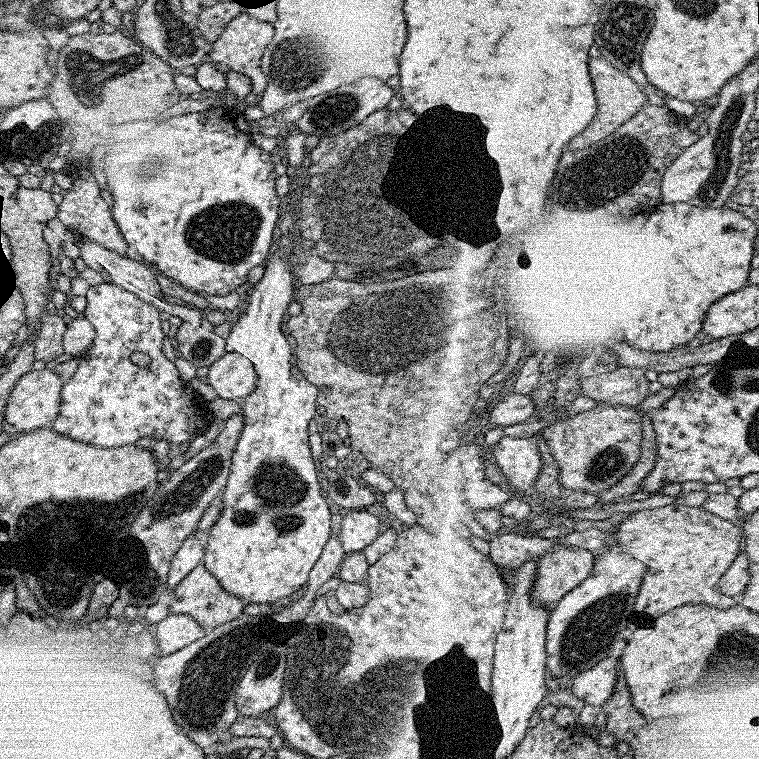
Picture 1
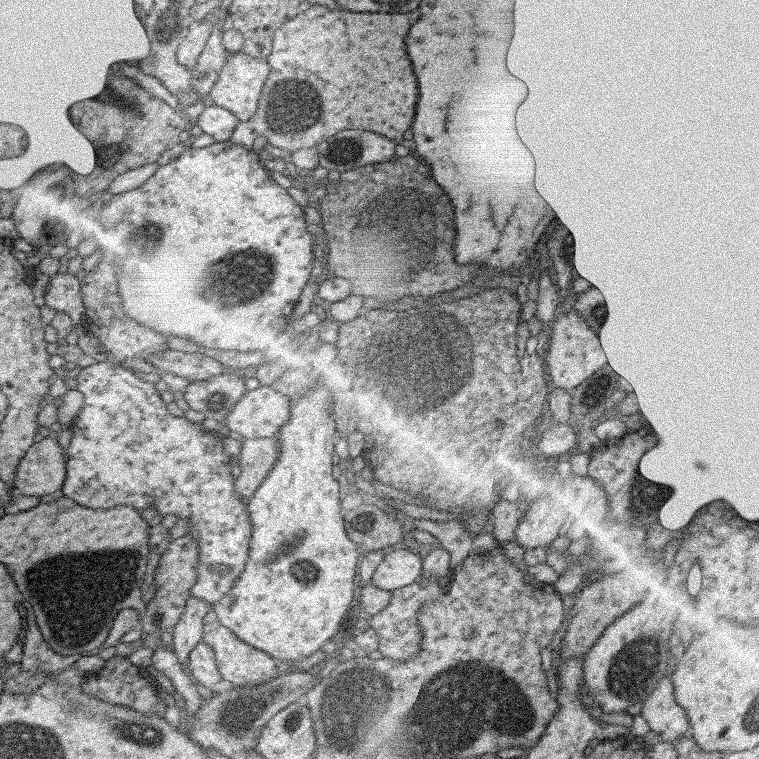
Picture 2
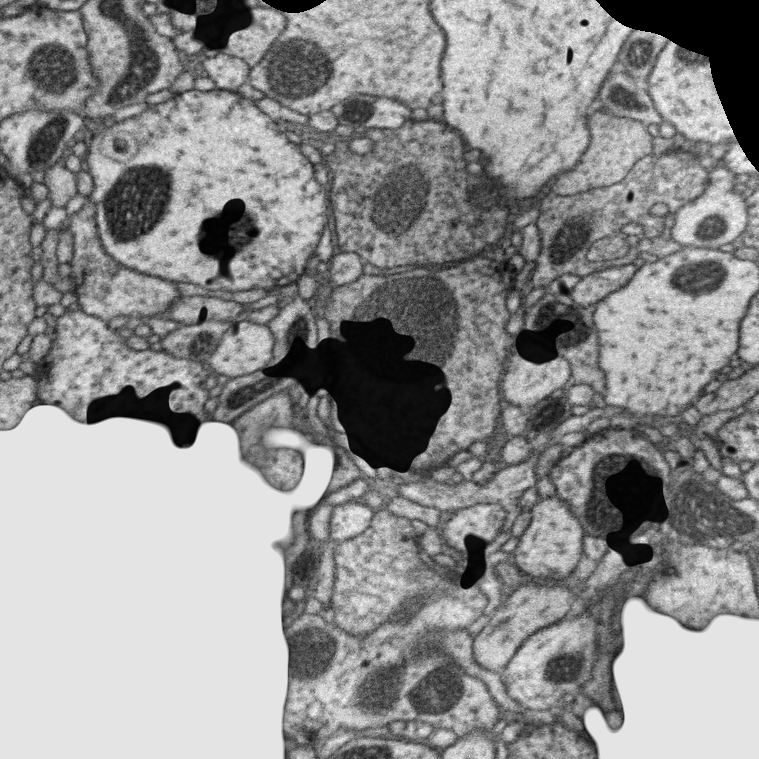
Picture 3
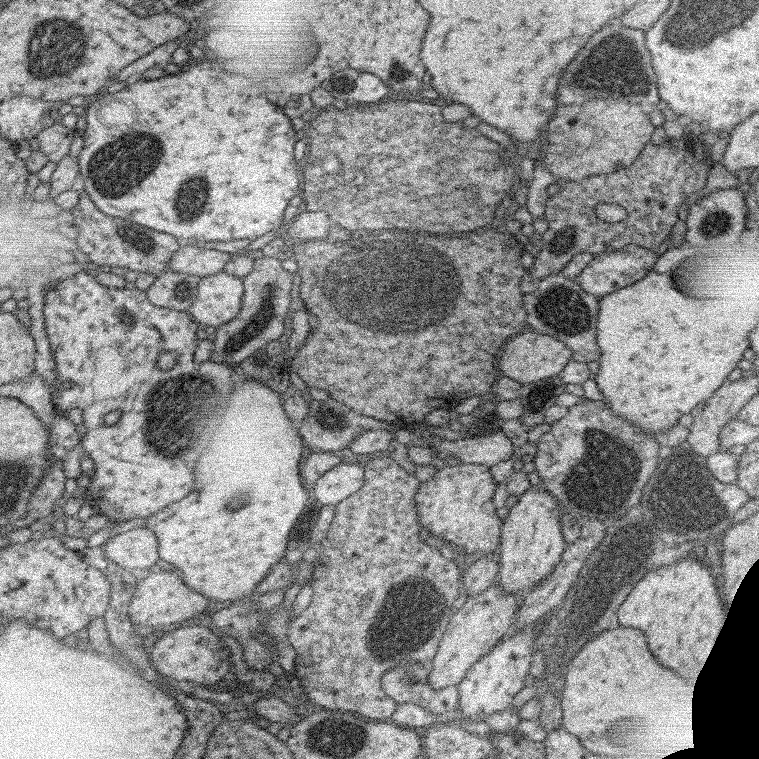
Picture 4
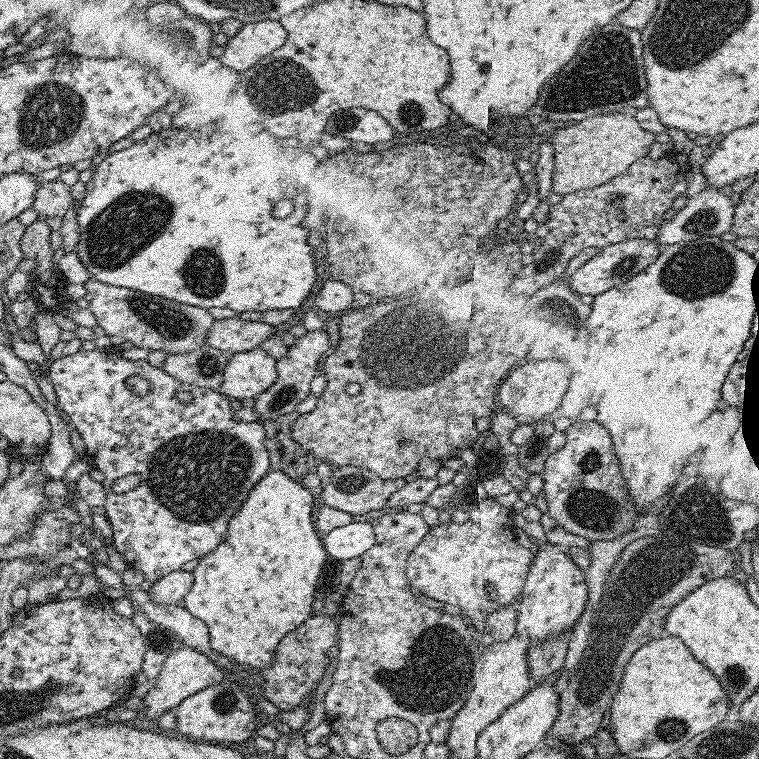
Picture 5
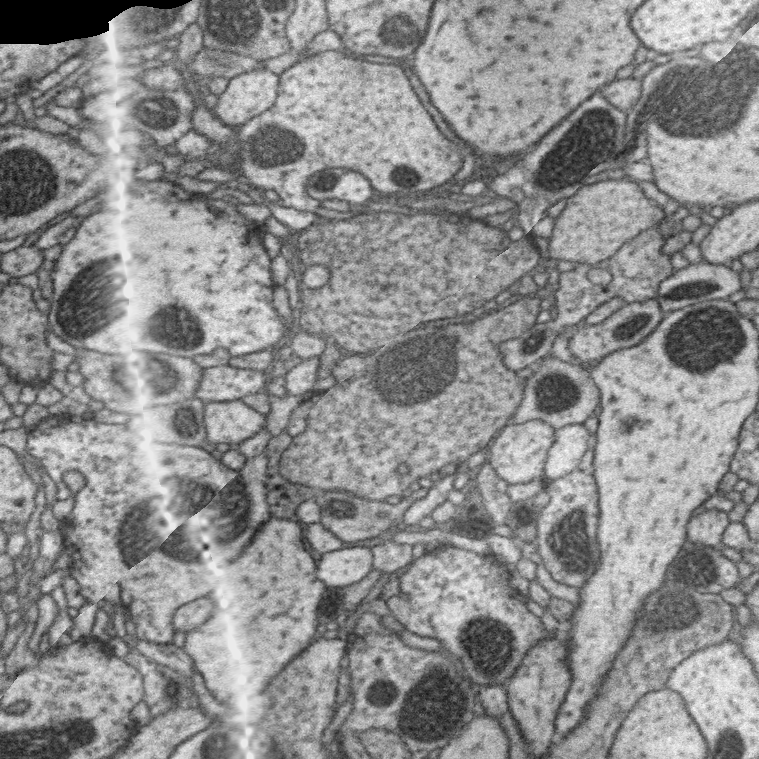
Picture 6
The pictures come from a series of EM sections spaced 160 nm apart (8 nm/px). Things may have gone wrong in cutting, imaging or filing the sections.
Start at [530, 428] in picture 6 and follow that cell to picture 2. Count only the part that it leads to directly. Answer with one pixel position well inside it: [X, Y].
[575, 353]

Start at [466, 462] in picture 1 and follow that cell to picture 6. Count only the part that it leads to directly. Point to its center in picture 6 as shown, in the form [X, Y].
[463, 599]

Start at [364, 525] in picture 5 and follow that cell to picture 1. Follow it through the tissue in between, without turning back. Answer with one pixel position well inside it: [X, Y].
[356, 531]

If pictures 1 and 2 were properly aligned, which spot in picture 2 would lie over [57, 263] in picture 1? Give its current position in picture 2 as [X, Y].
[41, 339]

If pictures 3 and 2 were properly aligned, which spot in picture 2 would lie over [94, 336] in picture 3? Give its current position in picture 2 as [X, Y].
[115, 396]

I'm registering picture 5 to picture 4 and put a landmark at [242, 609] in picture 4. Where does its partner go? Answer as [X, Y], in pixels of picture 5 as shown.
[269, 659]

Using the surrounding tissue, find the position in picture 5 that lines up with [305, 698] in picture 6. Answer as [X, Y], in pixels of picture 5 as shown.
[307, 672]

